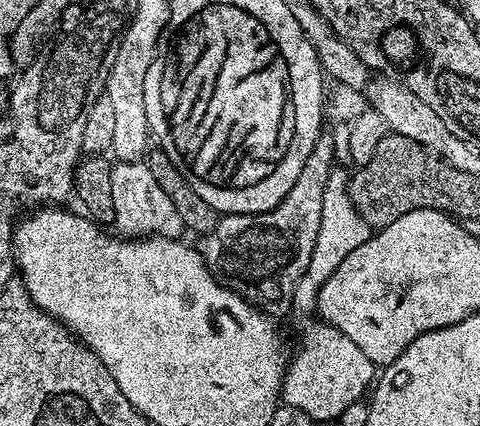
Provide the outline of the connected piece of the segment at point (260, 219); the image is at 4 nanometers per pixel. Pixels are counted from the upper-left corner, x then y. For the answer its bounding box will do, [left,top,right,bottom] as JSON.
[199,134,334,318]

